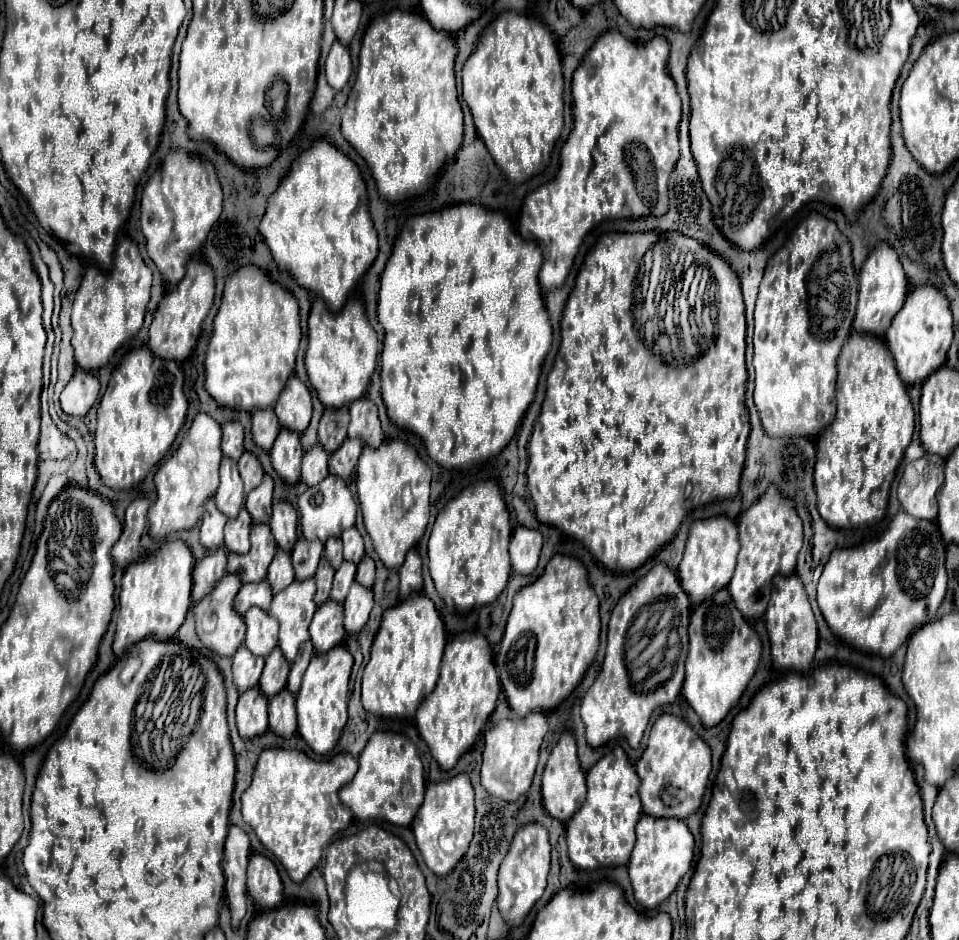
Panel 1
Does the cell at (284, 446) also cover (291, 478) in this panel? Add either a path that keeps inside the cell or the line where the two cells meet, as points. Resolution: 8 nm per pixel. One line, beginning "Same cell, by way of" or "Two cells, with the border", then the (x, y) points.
Same cell, by way of (278, 452), (283, 468)

